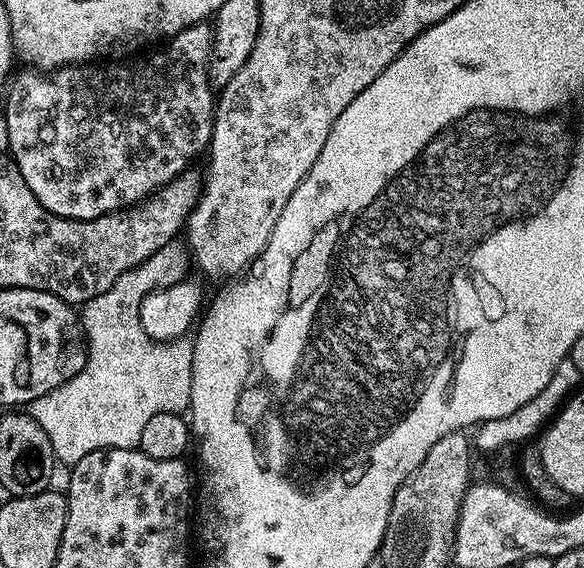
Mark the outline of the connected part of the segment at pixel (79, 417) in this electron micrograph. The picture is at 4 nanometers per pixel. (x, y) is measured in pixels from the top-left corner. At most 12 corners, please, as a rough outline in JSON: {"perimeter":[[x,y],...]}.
{"perimeter":[[148,269],[79,318],[85,368],[28,404],[66,465],[188,408],[192,354],[141,328]]}

